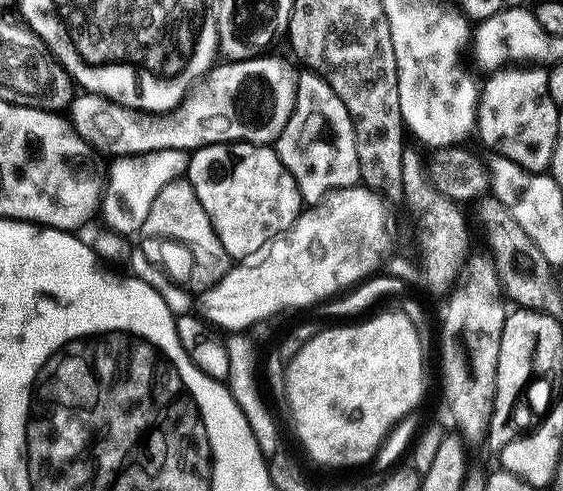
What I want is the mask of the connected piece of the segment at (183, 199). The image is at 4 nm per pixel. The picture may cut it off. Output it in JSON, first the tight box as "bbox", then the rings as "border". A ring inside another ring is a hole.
{"bbox":[140,177,232,292],"border":[[[185,177],[160,188],[140,234],[143,237],[140,248],[148,260],[156,263],[173,282],[191,292],[204,292],[209,286],[215,286],[231,268],[232,259],[224,252],[224,244],[220,244],[216,236],[212,220],[208,212],[204,212],[204,204],[200,204],[192,184]]]}

